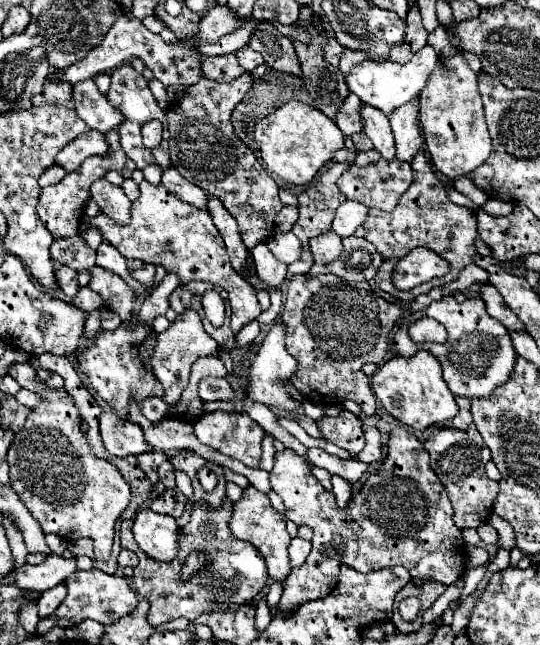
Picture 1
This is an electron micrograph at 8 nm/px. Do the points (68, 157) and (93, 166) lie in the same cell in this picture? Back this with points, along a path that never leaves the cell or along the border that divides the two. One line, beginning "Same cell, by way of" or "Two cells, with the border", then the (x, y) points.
Two cells, with the border (65, 174), (76, 172), (76, 169), (88, 157), (108, 155), (109, 144), (105, 134)

